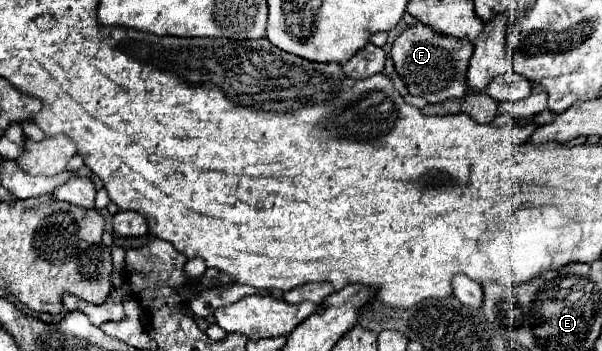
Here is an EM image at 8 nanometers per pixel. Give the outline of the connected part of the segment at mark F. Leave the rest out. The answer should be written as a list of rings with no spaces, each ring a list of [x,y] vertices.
[[[422,22],[406,28],[392,46],[392,60],[398,76],[404,80],[412,96],[422,96],[426,102],[444,102],[450,98],[462,98],[466,88],[466,68],[472,56],[472,44],[468,40],[450,40],[450,36],[434,36]]]

